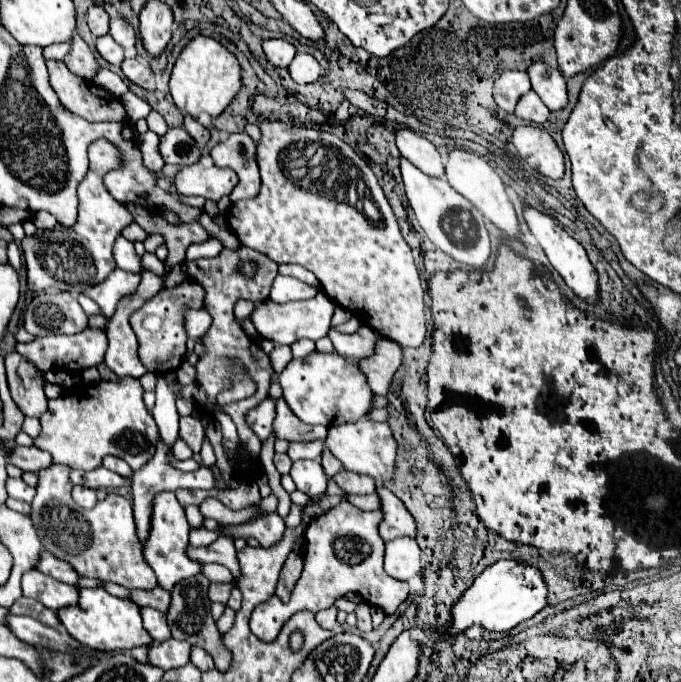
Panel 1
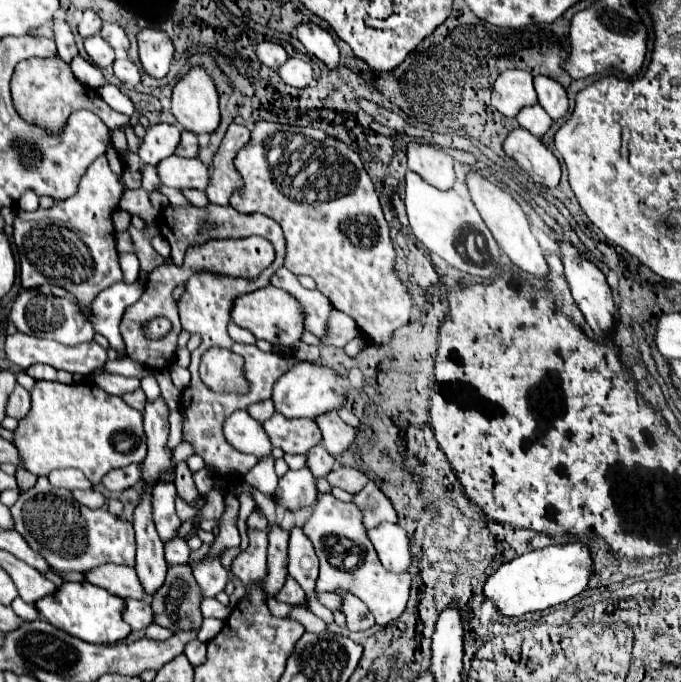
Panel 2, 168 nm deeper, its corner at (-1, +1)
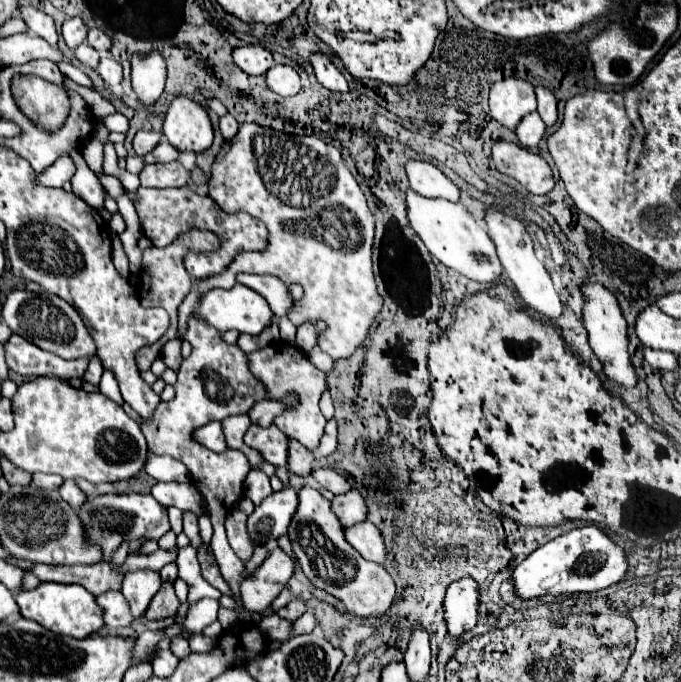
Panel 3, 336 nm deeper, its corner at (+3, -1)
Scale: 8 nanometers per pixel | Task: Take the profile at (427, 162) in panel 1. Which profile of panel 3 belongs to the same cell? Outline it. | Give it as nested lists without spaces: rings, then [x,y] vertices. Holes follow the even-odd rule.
[[[408,162],[406,172],[410,178],[410,188],[428,198],[446,198],[450,202],[460,200],[460,190],[432,164],[428,162]]]

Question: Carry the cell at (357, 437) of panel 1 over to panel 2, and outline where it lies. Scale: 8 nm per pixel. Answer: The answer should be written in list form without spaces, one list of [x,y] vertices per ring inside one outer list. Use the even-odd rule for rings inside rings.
[[[328,412],[324,416],[318,416],[316,422],[322,430],[322,446],[332,456],[344,454],[358,438],[358,428],[348,426],[336,412]]]

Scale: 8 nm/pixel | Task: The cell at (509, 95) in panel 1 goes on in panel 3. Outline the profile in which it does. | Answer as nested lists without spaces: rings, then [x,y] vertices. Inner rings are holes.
[[[504,78],[490,88],[490,114],[502,126],[516,130],[516,124],[536,110],[534,86],[520,78]]]

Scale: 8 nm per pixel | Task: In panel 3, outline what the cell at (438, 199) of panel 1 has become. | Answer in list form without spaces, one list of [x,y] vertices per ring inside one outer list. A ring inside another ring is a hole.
[[[414,190],[406,192],[406,202],[410,226],[442,264],[476,282],[496,282],[500,278],[504,268],[496,256],[492,238],[488,236],[484,226],[468,214],[462,204],[454,204],[444,198],[416,196]]]

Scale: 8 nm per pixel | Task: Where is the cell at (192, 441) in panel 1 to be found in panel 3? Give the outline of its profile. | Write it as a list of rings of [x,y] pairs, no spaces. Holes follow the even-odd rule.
[[[158,482],[152,486],[152,496],[166,508],[176,506],[182,512],[192,512],[196,516],[204,514],[204,502],[200,498],[200,492],[192,488],[192,482]]]

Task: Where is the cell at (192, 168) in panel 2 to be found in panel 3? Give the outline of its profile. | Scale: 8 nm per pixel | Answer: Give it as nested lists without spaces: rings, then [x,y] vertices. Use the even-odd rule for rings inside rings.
[[[168,162],[168,164],[146,164],[140,172],[142,186],[152,188],[180,188],[186,186],[188,170],[180,162]]]

